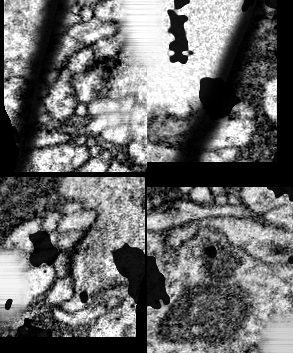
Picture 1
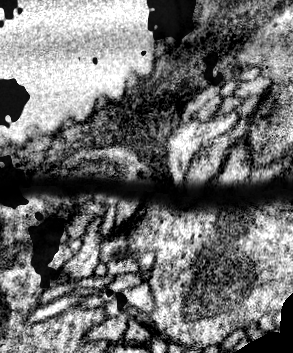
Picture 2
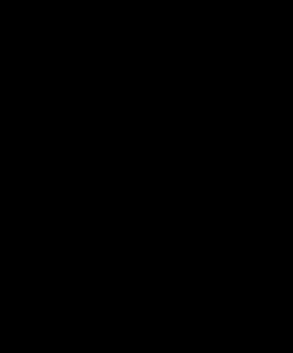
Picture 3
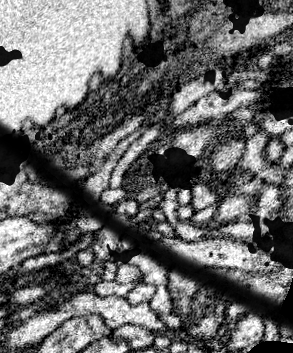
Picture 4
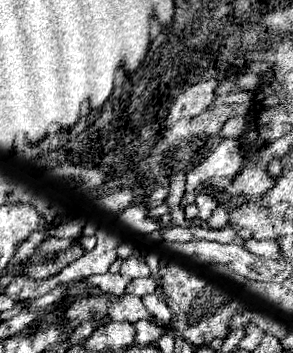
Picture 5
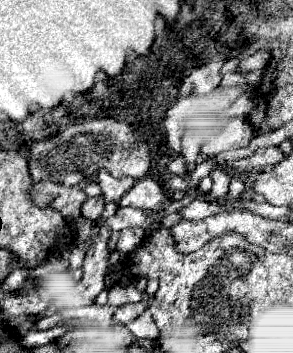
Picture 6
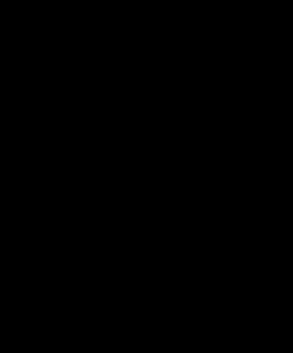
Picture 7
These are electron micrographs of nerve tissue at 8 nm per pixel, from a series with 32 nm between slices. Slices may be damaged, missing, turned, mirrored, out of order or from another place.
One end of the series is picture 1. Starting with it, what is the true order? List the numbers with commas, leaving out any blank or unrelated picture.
1, 2, 6, 5, 4

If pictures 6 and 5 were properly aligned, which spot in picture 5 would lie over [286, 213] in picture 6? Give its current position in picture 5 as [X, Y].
[269, 248]

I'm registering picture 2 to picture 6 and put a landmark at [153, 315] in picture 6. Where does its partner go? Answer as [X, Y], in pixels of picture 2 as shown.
[150, 288]

